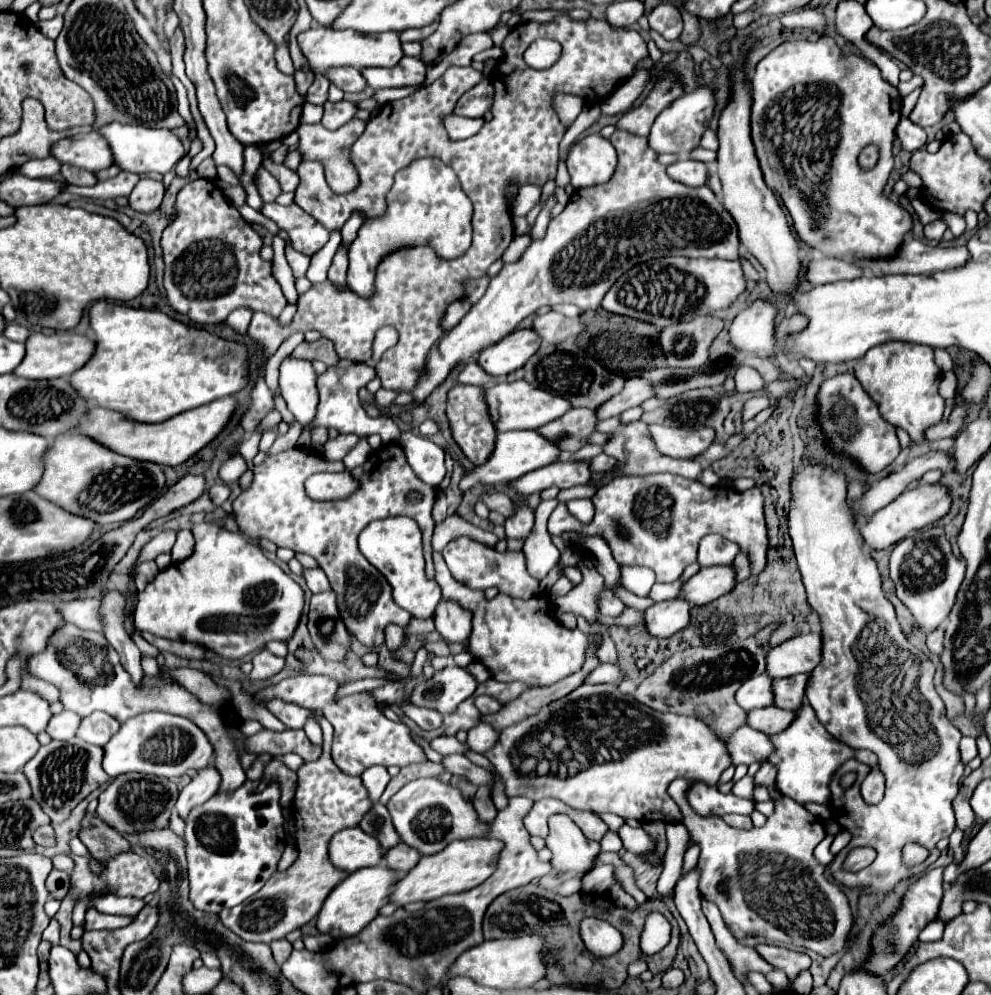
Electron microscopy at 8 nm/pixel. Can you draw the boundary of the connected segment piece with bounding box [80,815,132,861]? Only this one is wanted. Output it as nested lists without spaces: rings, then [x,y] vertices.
[[[86,815],[80,831],[82,843],[88,847],[90,855],[98,861],[110,861],[118,853],[132,851],[132,845],[114,829],[108,829],[96,815]]]

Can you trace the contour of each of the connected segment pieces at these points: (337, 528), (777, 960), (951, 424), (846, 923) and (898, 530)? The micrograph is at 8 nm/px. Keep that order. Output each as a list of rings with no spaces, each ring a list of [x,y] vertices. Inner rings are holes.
[[[388,443],[376,453],[372,453],[364,465],[354,467],[352,477],[360,479],[360,489],[342,501],[314,501],[306,495],[304,481],[318,471],[344,471],[342,461],[326,461],[320,453],[304,451],[294,447],[278,455],[268,457],[264,463],[254,467],[254,483],[248,491],[238,495],[232,503],[232,515],[238,523],[240,533],[254,541],[268,539],[278,547],[288,547],[294,553],[308,553],[318,561],[318,567],[328,575],[334,593],[338,595],[338,609],[348,625],[348,631],[364,645],[378,647],[384,641],[384,627],[396,623],[400,627],[408,625],[410,613],[396,605],[392,599],[392,589],[384,575],[372,567],[358,549],[358,533],[374,519],[386,519],[392,515],[406,515],[418,521],[422,529],[424,557],[426,557],[426,577],[434,579],[432,567],[432,547],[430,537],[434,531],[432,505],[436,501],[436,489],[426,485],[410,469],[406,455],[400,445]],[[408,491],[420,491],[422,501],[412,505],[406,501]]]
[[[756,945],[756,951],[776,969],[782,969],[788,973],[790,979],[794,979],[802,969],[810,967],[810,957],[804,951],[794,951],[786,947],[776,945]]]
[[[960,403],[960,405],[956,405],[952,409],[952,413],[950,413],[950,417],[946,421],[940,421],[938,425],[930,427],[928,433],[926,433],[926,437],[930,441],[938,441],[938,439],[944,439],[944,437],[952,437],[952,435],[956,435],[962,429],[966,417],[968,417],[968,409],[966,409],[964,403]]]
[[[676,779],[668,785],[668,795],[678,803],[682,811],[682,825],[690,833],[688,847],[698,845],[698,889],[706,901],[718,905],[726,927],[736,939],[744,937],[768,937],[768,939],[784,939],[784,943],[802,943],[804,947],[816,951],[818,955],[830,957],[844,949],[848,933],[852,929],[852,911],[846,895],[840,891],[836,883],[832,883],[824,875],[824,867],[818,865],[812,857],[812,849],[826,837],[822,821],[808,813],[800,803],[780,797],[774,805],[774,813],[766,819],[764,827],[752,827],[750,831],[734,829],[726,825],[720,817],[696,817],[692,813],[684,789],[688,789],[688,779]]]
[[[920,483],[920,487],[902,493],[900,497],[896,497],[896,501],[888,503],[884,509],[880,509],[878,513],[874,513],[870,517],[870,521],[860,527],[860,535],[862,535],[864,543],[872,551],[888,549],[894,543],[898,543],[900,539],[904,539],[906,535],[910,535],[912,531],[920,531],[924,527],[934,525],[942,515],[948,513],[948,509],[950,509],[950,497],[946,495],[944,487]]]

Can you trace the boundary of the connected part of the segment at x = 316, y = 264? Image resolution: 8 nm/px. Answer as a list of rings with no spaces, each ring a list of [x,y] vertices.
[[[336,229],[336,231],[330,231],[328,243],[326,243],[318,253],[312,255],[312,261],[310,261],[310,267],[308,267],[308,273],[306,273],[306,277],[308,277],[310,281],[324,281],[324,279],[326,279],[328,267],[330,267],[330,263],[332,263],[332,257],[334,257],[340,241],[342,241],[340,231],[338,231],[338,229]]]

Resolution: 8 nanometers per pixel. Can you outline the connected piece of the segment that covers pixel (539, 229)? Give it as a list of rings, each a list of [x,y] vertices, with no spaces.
[[[551,195],[548,198],[547,203],[537,216],[534,227],[531,230],[530,236],[533,239],[541,239],[544,237],[548,223],[550,221],[550,212],[557,202],[558,200],[555,195]]]

